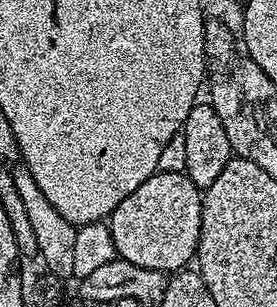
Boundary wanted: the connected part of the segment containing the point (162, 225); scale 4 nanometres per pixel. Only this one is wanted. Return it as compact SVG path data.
M154 172L139 190L131 190L113 213L107 217L111 238L114 239L114 249L118 257L127 262L135 262L135 266L143 266L147 270L159 270L166 274L182 271L185 264L194 259L197 254L199 230L201 229L201 197L202 189L191 182L184 172Z

